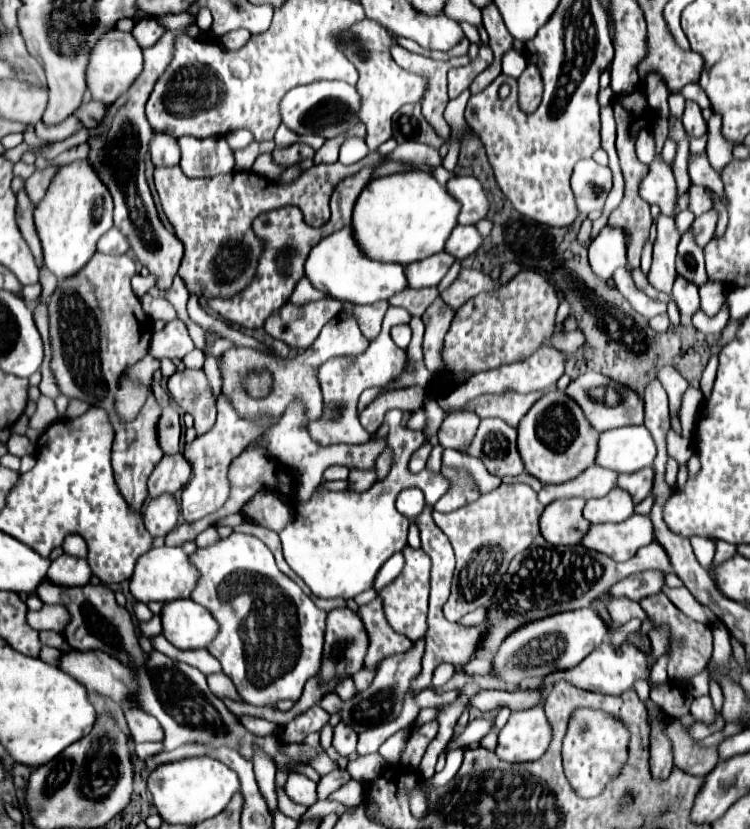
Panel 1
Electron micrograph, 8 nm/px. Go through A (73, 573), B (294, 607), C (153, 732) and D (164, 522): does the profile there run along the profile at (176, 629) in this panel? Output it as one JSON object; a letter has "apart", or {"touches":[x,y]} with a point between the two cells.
{"A":"apart","B":{"touches":[210,614]},"C":"apart","D":"apart"}

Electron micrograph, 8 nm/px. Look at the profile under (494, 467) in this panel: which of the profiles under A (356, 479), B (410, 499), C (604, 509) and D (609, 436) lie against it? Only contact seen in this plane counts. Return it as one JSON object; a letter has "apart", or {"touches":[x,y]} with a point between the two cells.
{"A":"apart","B":"apart","C":"apart","D":"apart"}

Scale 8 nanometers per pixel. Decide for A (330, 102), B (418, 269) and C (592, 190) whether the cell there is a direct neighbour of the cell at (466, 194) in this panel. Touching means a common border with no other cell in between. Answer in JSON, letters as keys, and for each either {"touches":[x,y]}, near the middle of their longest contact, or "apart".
{"A":"apart","B":"apart","C":"apart"}

